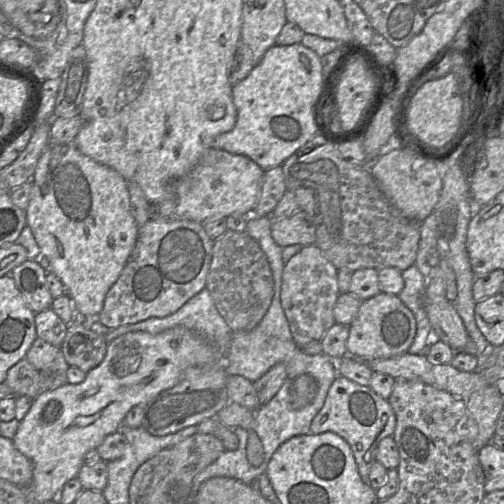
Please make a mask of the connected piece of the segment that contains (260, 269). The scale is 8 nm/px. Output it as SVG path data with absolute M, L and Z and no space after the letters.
M227 229L213 241L206 288L233 332L248 332L260 323L273 297L273 277L266 255L246 231Z

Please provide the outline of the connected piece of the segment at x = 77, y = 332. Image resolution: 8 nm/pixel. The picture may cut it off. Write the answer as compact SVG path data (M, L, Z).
M74 319L59 347L69 366L87 373L101 363L106 346L104 336L90 330L81 319Z

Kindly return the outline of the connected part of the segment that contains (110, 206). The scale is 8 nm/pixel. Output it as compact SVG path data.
M71 144L47 145L32 176L32 194L25 210L26 225L40 247L52 271L65 287L75 313L83 319L95 319L103 308L105 296L116 282L135 246L138 224L131 210L127 181L113 168L82 154Z

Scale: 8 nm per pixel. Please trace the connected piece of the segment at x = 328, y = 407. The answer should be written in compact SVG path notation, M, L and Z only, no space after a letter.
M337 375L322 408L311 421L310 433L330 431L341 436L352 450L361 479L369 483L369 472L376 461L377 447L382 439L393 435L395 427L395 414L388 400L377 395L369 386L359 385Z

